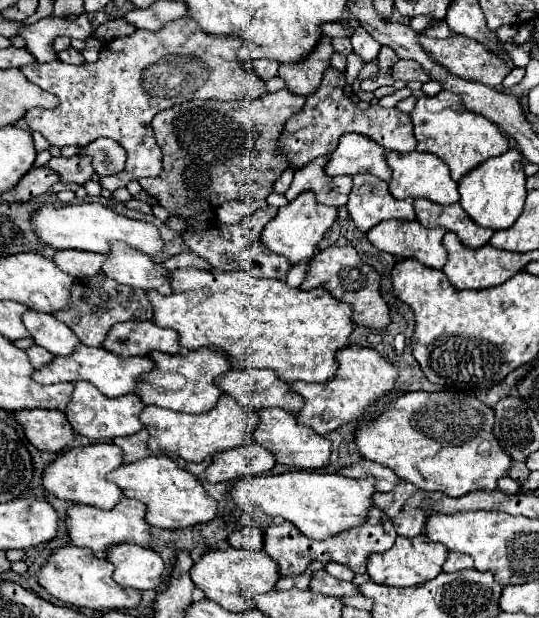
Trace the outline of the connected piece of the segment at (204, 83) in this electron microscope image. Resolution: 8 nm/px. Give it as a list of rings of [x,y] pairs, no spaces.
[[[178,19],[160,31],[136,29],[128,37],[118,37],[106,43],[98,63],[66,65],[62,61],[30,63],[20,71],[34,85],[54,93],[60,99],[56,109],[30,109],[26,123],[32,131],[42,133],[50,145],[88,145],[98,137],[118,141],[126,153],[126,169],[118,175],[100,177],[100,185],[108,191],[124,187],[134,179],[158,177],[162,171],[162,151],[154,141],[152,119],[156,113],[172,105],[192,99],[256,99],[266,93],[266,83],[250,69],[242,69],[238,51],[240,37],[208,35],[190,19]]]

